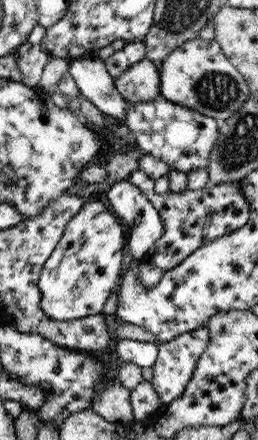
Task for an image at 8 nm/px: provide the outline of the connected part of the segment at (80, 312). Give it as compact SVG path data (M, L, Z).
M86 202L64 227L64 231L52 254L43 263L37 282L40 309L50 321L68 321L87 315L100 314L114 282L118 281L125 239L113 213L109 213L101 202Z

